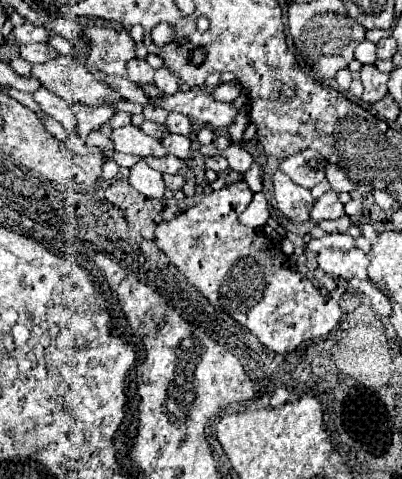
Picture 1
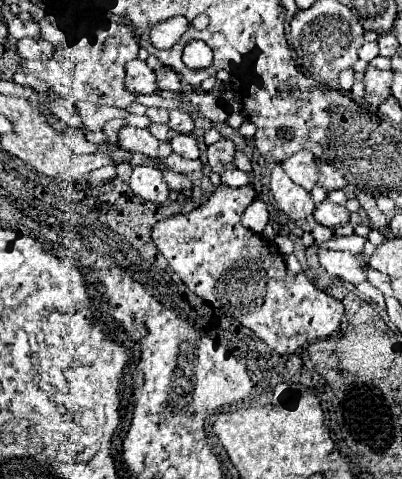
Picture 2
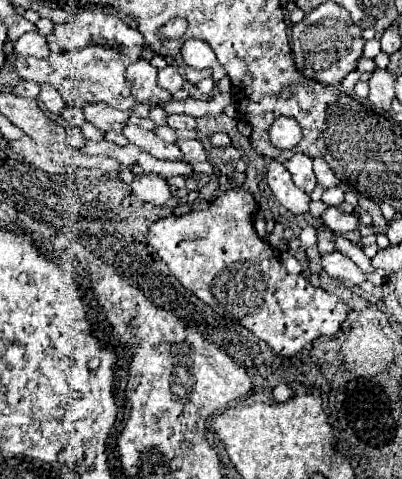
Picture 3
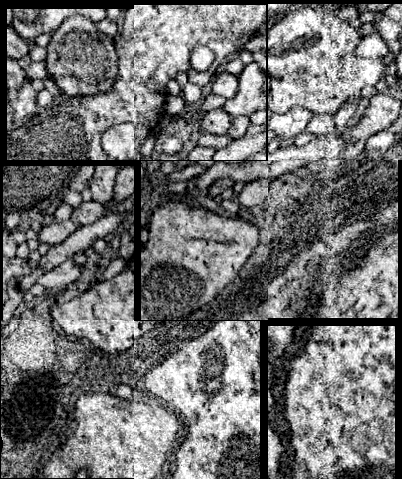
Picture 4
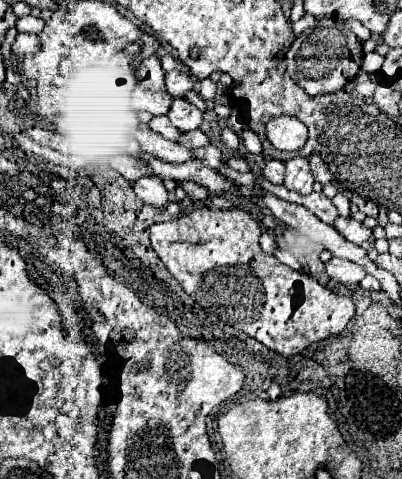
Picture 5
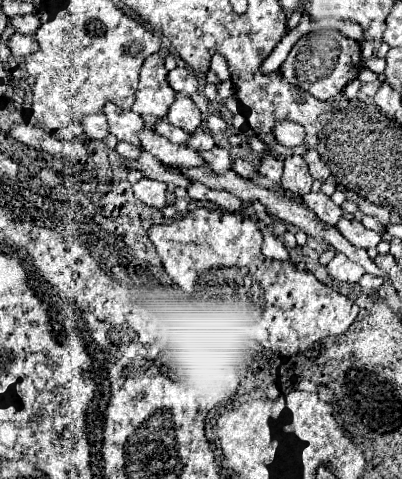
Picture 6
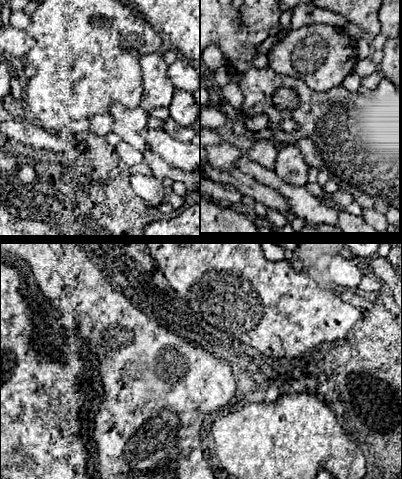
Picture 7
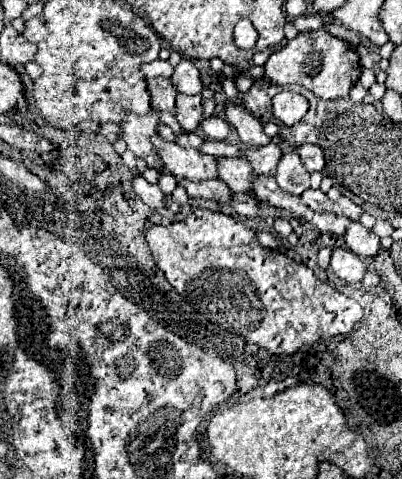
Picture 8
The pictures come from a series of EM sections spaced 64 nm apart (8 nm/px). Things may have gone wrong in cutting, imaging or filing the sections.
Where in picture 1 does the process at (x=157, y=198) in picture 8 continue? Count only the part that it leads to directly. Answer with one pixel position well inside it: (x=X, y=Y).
(x=148, y=181)

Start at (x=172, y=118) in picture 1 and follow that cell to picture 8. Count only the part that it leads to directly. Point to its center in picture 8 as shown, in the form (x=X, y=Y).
(x=190, y=113)

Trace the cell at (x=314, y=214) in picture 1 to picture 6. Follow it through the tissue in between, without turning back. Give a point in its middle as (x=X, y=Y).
(x=354, y=231)

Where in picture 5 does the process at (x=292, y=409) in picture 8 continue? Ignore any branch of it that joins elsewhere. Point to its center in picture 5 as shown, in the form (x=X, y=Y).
(x=276, y=447)

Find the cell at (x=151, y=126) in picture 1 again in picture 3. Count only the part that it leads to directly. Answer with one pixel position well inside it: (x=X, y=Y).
(x=166, y=133)

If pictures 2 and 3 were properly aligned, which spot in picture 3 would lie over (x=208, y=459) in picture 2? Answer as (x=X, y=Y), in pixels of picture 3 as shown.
(x=208, y=459)

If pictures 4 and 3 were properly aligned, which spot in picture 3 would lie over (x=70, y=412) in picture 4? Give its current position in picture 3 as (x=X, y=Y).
(x=331, y=413)

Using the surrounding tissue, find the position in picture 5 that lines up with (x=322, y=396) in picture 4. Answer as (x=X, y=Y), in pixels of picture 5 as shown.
(x=71, y=390)

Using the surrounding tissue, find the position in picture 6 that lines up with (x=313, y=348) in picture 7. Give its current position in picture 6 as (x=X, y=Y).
(x=315, y=344)

